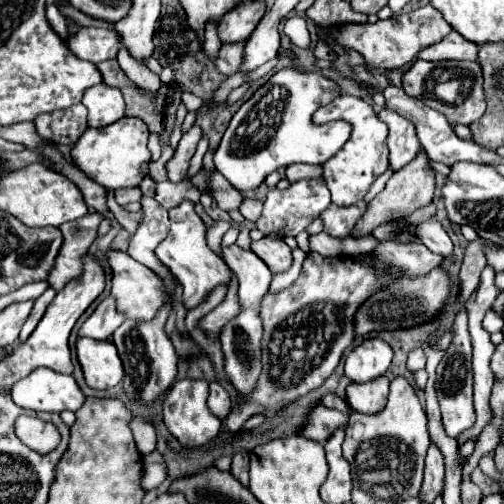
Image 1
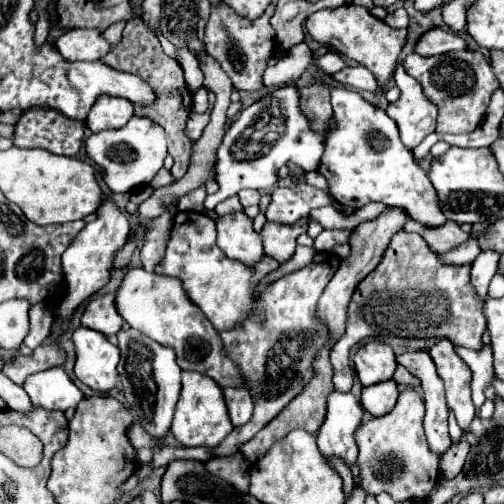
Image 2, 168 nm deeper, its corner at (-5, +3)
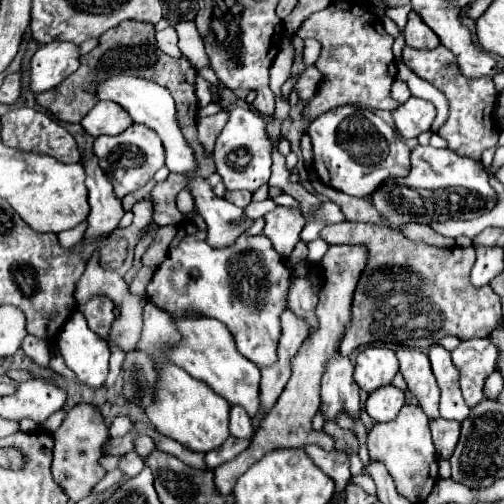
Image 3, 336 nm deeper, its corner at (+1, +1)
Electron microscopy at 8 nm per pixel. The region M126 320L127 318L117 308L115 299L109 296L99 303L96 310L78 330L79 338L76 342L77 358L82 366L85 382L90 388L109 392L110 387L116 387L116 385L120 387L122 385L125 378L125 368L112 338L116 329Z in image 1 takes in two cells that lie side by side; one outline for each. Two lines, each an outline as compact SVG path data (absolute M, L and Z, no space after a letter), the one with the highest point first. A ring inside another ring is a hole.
M112 296L99 303L96 310L88 317L78 330L79 338L87 337L97 340L111 340L113 333L127 318L117 308Z
M78 338L76 349L85 382L90 388L109 392L110 387L122 385L125 368L112 339Z

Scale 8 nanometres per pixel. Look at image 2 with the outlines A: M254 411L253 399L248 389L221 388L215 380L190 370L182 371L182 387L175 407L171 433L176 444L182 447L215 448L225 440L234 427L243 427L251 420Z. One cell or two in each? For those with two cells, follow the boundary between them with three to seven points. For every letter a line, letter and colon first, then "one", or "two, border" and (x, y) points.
A: two, border (223, 389), (222, 394), (227, 408), (227, 415), (233, 427)

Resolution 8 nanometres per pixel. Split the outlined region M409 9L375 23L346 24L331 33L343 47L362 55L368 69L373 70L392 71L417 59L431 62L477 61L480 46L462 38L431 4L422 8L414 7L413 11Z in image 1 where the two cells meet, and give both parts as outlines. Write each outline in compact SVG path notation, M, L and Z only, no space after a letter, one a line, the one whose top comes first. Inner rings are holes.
M431 4L422 8L413 8L413 11L400 12L390 19L378 20L375 23L346 24L333 30L332 36L343 47L358 52L364 58L368 69L379 71L392 71L408 65L417 60L420 51L427 49L430 45L438 43L453 31L452 26L447 23L440 11L435 10Z
M450 31L444 39L420 51L417 59L423 61L477 61L480 46L462 38L458 31Z

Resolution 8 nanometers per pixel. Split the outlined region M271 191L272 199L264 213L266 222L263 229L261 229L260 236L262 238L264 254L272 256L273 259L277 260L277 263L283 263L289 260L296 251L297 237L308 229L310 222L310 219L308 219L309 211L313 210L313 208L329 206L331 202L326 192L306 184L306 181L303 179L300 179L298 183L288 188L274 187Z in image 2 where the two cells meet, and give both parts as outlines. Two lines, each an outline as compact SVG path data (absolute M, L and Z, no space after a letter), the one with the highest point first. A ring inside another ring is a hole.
M303 179L288 188L274 187L271 191L272 199L264 213L266 221L291 225L296 220L308 217L313 208L331 204L326 192L306 184Z
M308 217L296 220L291 225L266 221L260 233L264 254L272 256L277 263L289 260L296 251L297 237L306 232L309 222Z

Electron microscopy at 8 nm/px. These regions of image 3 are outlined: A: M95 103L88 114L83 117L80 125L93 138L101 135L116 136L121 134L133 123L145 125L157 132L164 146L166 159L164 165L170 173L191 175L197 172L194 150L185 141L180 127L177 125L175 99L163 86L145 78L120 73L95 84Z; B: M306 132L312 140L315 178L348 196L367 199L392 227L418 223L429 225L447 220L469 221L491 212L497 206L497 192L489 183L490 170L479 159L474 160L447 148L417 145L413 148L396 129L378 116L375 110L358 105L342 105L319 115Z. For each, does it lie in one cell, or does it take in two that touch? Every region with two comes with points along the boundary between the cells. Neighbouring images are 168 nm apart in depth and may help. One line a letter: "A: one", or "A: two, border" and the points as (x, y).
A: two, border (95, 100), (109, 99), (116, 102), (134, 122)
B: two, border (412, 148), (408, 173), (384, 182), (369, 197), (370, 199)

